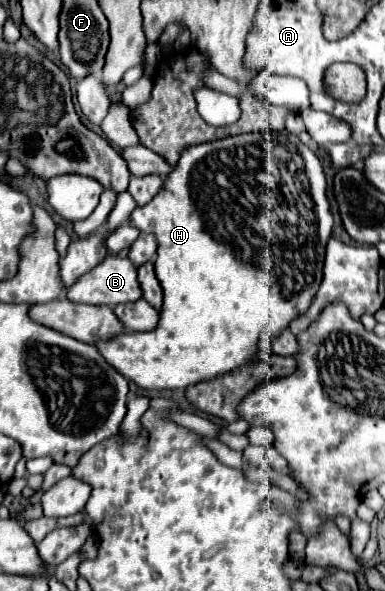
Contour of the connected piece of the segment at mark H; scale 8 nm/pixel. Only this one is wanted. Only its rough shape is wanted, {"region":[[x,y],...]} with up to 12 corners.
{"region":[[297,137],[185,147],[131,213],[153,331],[95,347],[143,389],[251,361],[333,229]]}

